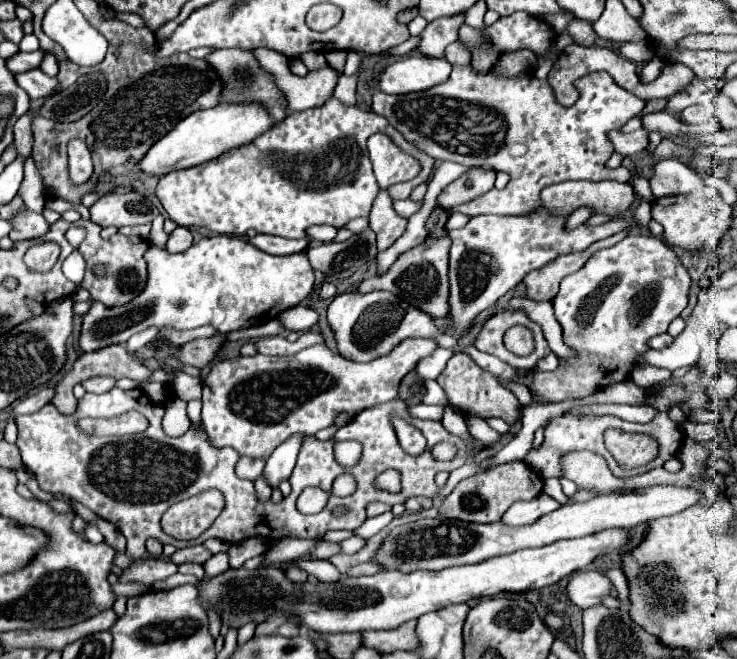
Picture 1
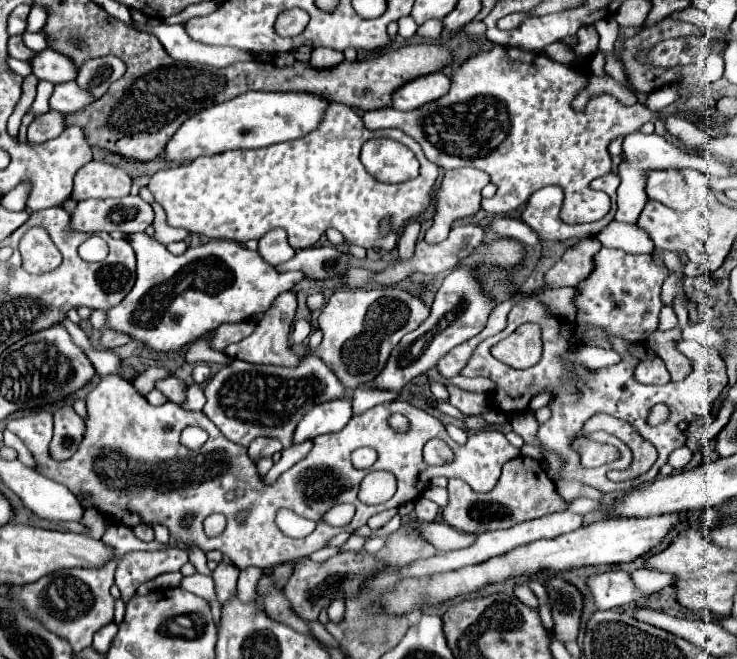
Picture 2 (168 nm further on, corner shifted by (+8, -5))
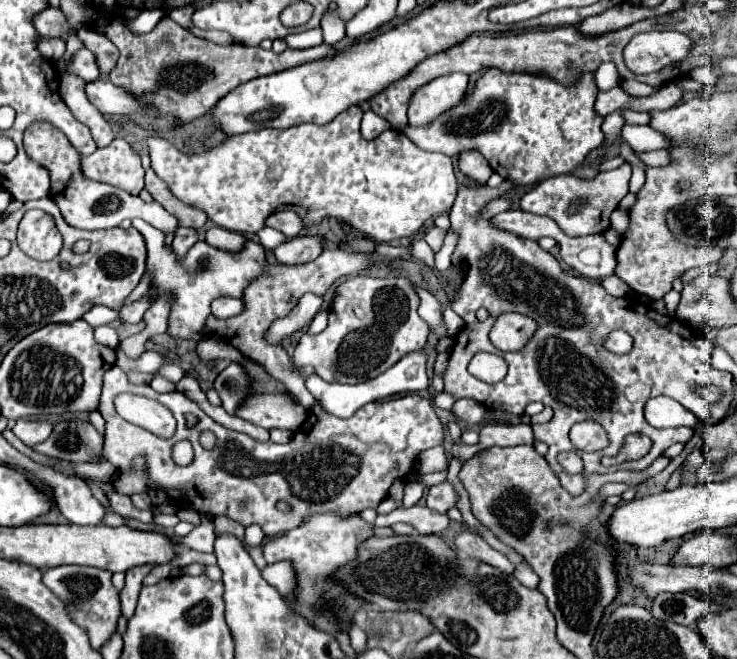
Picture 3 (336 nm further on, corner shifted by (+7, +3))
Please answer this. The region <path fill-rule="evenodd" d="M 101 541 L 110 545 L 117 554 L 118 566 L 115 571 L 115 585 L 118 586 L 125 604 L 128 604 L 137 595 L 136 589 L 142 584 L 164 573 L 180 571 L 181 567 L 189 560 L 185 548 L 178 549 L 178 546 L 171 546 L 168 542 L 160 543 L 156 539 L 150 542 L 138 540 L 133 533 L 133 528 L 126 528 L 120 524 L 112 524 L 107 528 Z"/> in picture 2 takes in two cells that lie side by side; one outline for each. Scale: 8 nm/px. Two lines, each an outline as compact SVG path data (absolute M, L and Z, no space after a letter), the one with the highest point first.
M112 524L107 528L101 541L115 550L118 559L133 551L154 552L168 549L171 546L168 542L160 543L156 539L150 542L138 540L138 537L135 537L135 533L133 533L133 528L126 528L120 524Z
M178 546L154 552L133 551L121 556L115 571L115 585L120 590L122 601L128 604L142 584L164 573L180 571L188 560L187 550L178 549Z

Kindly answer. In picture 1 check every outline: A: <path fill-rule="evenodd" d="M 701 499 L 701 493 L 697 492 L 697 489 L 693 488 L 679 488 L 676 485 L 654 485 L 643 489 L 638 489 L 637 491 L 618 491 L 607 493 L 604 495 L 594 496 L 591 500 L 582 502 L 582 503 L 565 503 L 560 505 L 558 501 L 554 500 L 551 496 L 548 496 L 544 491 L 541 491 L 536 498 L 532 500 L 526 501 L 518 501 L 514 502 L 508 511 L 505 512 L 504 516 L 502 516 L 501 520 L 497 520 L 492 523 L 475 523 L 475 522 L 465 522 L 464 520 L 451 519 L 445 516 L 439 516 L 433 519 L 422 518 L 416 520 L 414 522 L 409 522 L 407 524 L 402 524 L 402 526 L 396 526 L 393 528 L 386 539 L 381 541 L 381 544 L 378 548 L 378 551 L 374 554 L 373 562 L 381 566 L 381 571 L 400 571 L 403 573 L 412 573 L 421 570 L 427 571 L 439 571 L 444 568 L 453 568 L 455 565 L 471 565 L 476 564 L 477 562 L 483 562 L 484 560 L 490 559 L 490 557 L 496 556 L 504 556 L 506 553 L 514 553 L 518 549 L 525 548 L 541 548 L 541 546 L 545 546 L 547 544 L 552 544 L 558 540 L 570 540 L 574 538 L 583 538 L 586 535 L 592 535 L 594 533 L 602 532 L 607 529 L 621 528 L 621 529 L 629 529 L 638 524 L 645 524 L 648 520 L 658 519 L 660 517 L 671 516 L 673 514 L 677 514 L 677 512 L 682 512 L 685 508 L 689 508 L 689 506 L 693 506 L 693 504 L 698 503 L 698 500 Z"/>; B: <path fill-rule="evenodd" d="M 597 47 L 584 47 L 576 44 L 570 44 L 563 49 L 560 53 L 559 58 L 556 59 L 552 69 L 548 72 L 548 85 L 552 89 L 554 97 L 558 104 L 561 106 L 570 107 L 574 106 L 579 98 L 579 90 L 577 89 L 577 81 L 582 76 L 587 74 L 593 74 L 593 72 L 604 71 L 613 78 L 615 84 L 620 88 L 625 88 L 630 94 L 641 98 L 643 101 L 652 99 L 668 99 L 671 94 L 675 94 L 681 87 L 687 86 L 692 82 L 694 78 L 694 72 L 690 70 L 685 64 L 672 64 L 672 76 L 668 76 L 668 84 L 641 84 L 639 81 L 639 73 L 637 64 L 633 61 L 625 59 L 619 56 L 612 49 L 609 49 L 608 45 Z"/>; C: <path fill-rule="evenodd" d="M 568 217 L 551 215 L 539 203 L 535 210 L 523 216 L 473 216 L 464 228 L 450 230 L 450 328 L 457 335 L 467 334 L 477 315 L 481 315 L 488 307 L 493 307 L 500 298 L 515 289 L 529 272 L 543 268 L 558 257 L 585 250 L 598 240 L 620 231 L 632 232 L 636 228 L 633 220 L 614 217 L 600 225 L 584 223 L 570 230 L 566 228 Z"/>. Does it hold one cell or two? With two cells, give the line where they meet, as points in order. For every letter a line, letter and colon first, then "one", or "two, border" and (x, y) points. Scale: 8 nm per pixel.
A: two, border (561, 505), (538, 517), (531, 523), (510, 525), (500, 521)
B: one
C: one

